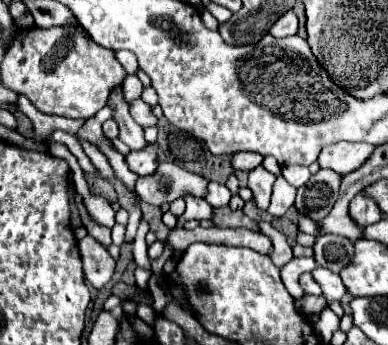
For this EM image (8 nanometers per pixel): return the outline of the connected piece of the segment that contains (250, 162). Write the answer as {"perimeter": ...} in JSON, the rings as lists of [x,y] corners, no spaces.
{"perimeter":[[[240,152],[240,154],[232,154],[232,168],[234,170],[254,170],[256,166],[260,166],[264,160],[262,154],[254,154],[254,152]]]}

